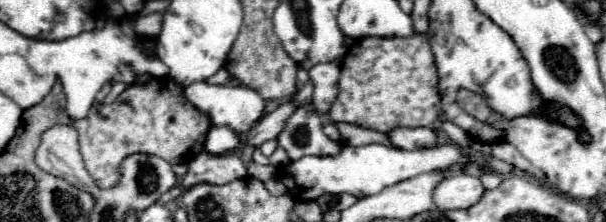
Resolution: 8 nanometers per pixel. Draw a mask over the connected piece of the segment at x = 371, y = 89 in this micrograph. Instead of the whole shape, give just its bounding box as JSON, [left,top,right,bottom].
[329,35,441,133]

